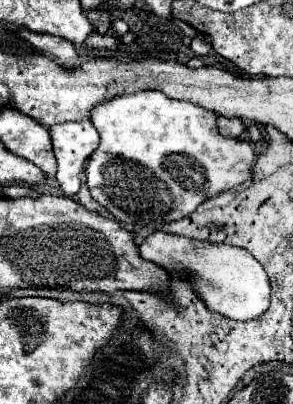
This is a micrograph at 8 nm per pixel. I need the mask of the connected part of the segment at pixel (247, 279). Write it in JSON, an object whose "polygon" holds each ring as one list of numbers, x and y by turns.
{"polygon":[[153,232,141,242,139,252,145,260,185,280,209,310,219,312,231,320,253,320,263,316,269,308,269,278,263,266,243,248,211,244,167,232]]}

